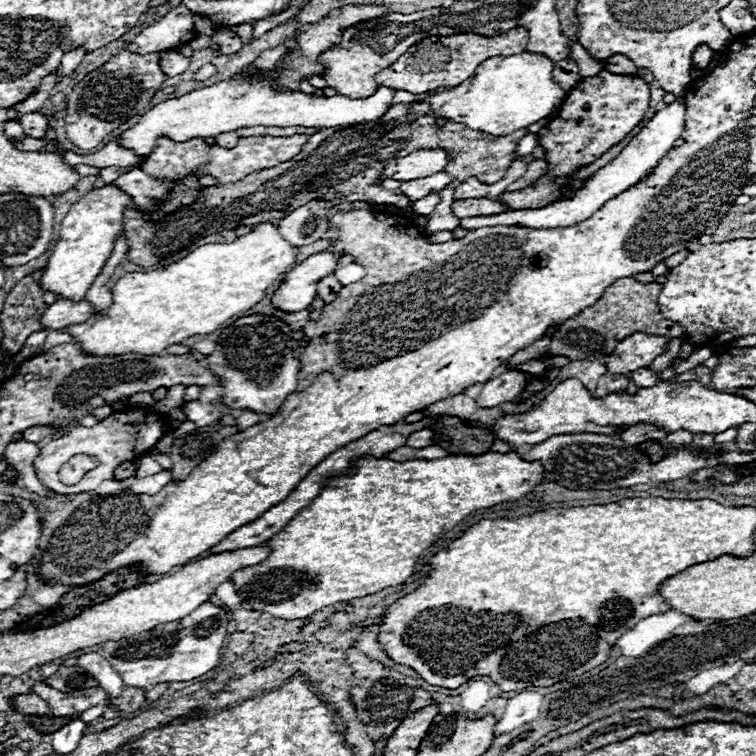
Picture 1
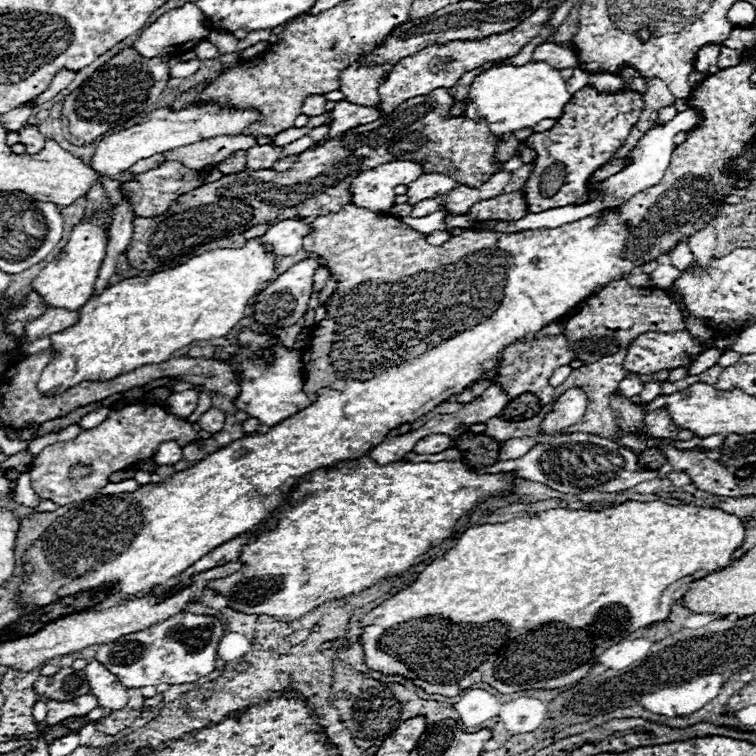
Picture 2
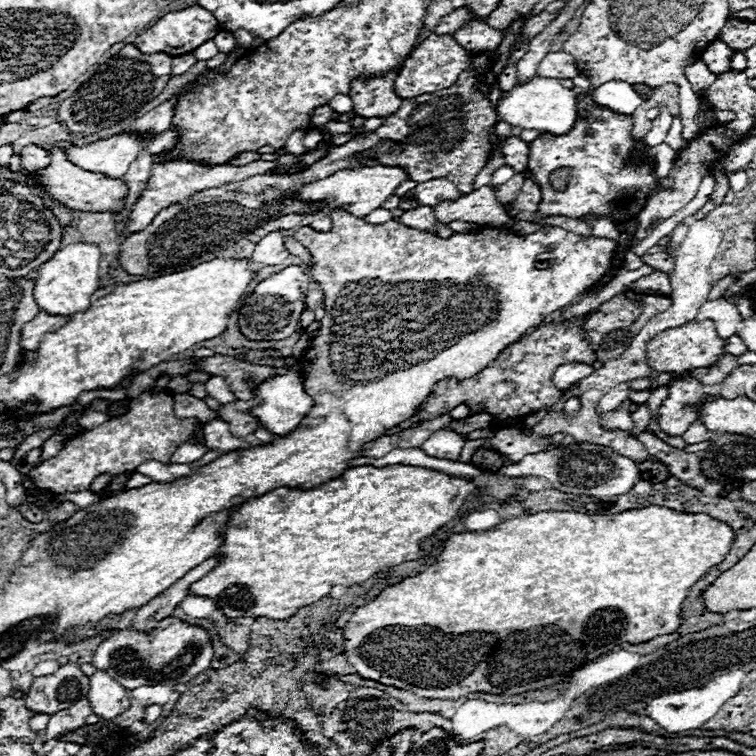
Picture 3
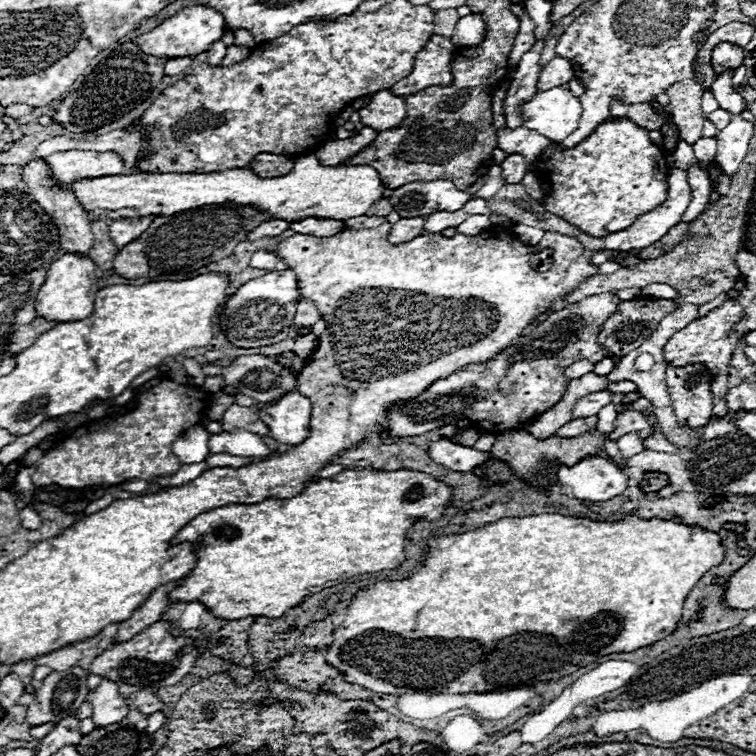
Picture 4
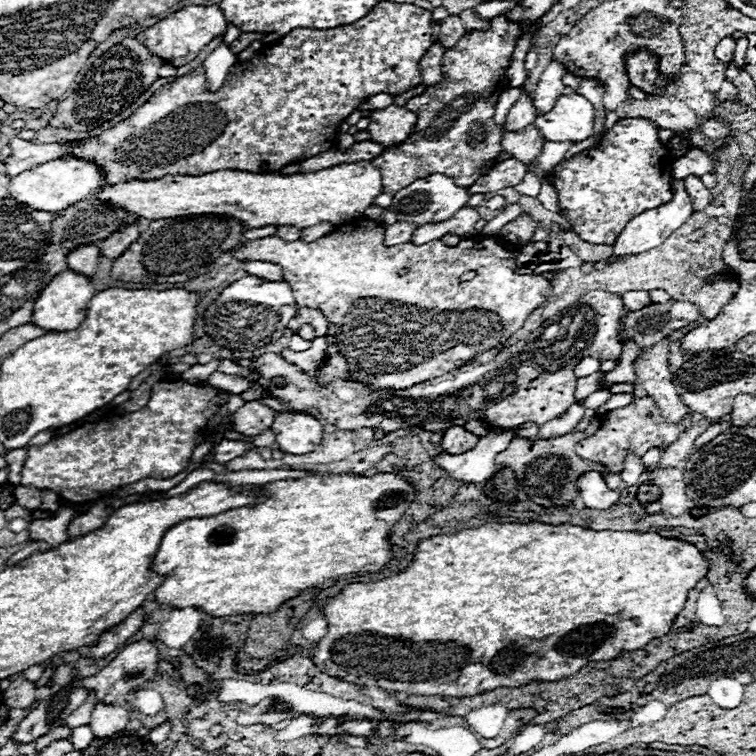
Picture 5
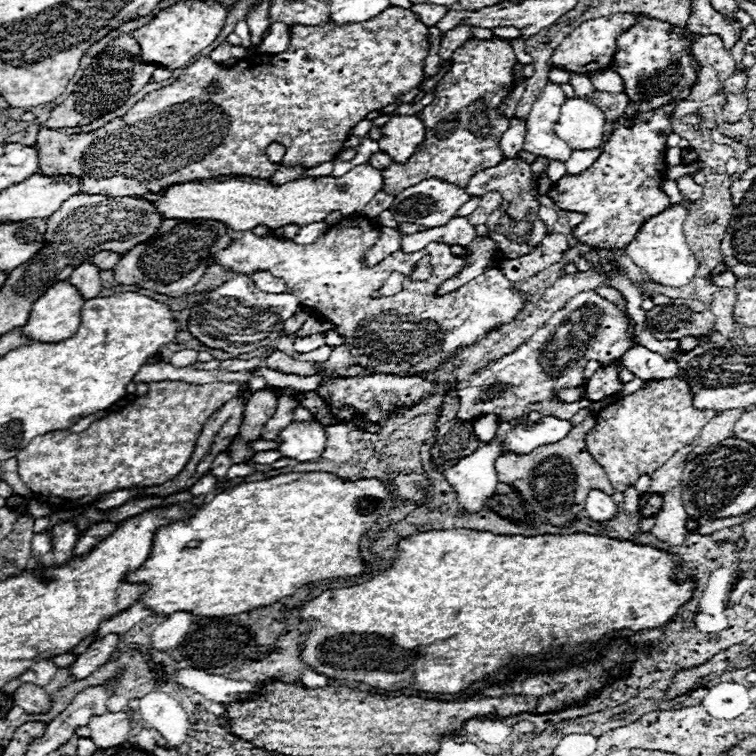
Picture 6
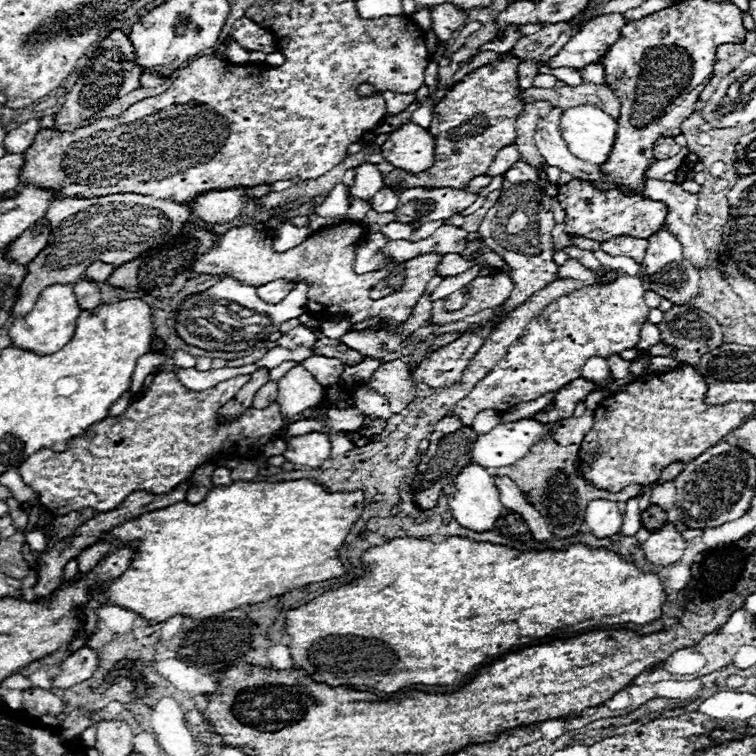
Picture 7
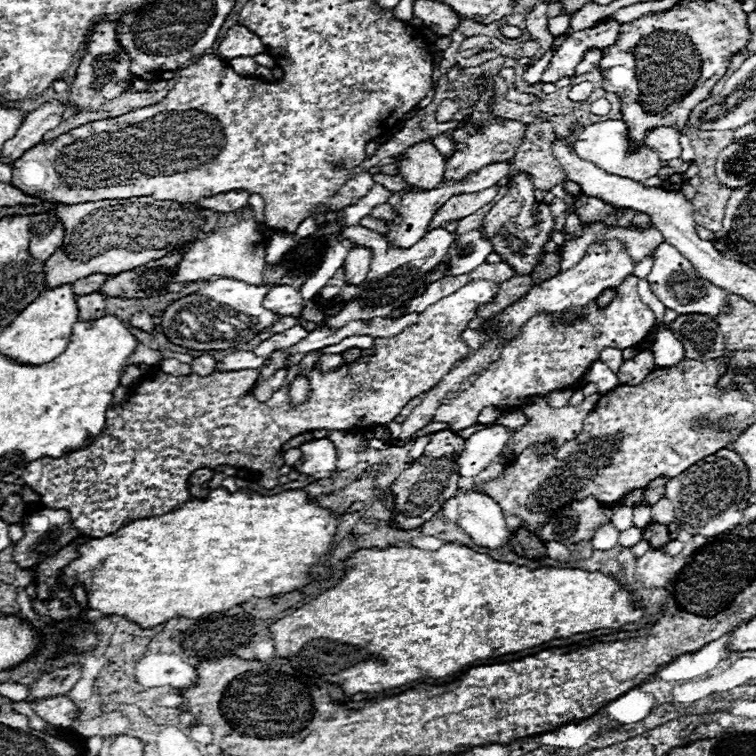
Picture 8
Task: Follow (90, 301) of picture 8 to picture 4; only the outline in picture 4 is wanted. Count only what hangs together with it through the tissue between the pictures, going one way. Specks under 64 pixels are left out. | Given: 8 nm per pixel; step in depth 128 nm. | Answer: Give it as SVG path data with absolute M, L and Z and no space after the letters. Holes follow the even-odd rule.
M32 160L22 168L22 180L24 186L30 190L28 194L44 208L44 212L52 218L52 222L58 226L58 234L60 234L60 246L66 254L82 254L88 256L92 250L92 230L90 230L90 222L88 222L88 214L84 212L84 208L78 204L74 192L68 190L60 190L58 186L52 184L50 176L48 176L48 166L44 160Z

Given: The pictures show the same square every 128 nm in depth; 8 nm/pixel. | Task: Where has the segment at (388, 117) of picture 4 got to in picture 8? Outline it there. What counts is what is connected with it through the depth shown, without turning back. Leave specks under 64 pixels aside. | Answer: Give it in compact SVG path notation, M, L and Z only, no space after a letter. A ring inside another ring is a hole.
M420 142L412 146L402 154L402 160L396 166L408 186L422 190L438 188L446 172L446 160L432 142Z

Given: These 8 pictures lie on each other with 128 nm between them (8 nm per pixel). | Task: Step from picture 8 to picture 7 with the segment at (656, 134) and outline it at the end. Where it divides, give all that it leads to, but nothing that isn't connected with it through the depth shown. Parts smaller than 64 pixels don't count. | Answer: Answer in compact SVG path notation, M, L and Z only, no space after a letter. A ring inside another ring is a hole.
M662 136L654 144L654 158L656 160L666 160L670 156L676 156L680 152L680 146L674 142L672 136Z

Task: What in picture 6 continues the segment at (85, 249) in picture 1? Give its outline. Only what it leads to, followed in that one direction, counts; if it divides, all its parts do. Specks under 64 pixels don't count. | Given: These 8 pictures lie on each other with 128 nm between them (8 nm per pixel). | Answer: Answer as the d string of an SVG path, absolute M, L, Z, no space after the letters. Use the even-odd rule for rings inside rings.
M70 282L48 288L34 304L28 324L20 328L34 342L62 342L76 334L84 298Z

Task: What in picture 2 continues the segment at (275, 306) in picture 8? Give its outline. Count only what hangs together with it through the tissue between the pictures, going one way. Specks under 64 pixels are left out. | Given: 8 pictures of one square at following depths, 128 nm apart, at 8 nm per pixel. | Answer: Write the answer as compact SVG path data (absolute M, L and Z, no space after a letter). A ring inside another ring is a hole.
M296 216L290 220L280 220L274 226L270 226L260 240L272 254L282 258L302 250L302 238L308 232L310 232L310 224L304 224L304 218Z

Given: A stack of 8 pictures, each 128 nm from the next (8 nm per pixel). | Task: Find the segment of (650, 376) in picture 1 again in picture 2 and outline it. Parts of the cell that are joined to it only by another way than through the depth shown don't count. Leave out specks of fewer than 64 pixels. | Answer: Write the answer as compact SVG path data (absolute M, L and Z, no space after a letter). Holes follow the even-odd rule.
M630 374L626 376L622 382L620 382L620 394L626 396L626 398L632 398L632 396L638 396L642 392L642 382L636 374Z

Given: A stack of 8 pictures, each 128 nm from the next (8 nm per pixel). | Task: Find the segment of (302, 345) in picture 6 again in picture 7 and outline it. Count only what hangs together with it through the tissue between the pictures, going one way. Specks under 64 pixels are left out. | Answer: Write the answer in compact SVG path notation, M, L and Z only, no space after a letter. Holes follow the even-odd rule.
M336 316L336 318L330 318L330 320L322 320L320 332L322 332L326 338L338 340L338 338L342 338L342 336L350 330L350 326L352 326L352 322L346 320L346 316Z

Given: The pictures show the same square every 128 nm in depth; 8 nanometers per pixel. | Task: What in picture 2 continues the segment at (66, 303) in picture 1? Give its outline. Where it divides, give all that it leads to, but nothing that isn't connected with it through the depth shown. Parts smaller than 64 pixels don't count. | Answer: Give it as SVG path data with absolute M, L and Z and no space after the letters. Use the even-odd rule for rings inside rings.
M46 308L46 312L30 322L26 322L26 340L32 342L40 336L50 336L54 332L62 332L64 328L72 326L78 322L78 312L74 310L64 310L64 308Z

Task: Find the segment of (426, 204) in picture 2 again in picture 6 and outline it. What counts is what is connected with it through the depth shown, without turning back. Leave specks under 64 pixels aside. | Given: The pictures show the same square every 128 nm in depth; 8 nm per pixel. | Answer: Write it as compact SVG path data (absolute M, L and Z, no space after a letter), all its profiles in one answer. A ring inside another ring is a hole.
M380 228L378 242L364 256L366 264L374 266L374 264L382 262L386 256L398 252L400 250L400 242L402 242L402 234L398 230L394 230L394 228Z

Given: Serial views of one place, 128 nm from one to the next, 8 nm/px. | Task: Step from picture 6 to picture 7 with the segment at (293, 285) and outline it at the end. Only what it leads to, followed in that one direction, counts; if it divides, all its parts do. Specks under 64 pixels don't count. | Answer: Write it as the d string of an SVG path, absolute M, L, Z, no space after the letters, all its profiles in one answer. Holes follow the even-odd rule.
M342 222L338 226L326 228L322 232L312 234L308 240L304 240L300 246L290 248L286 252L274 252L272 250L272 240L264 230L256 230L254 226L244 226L244 228L232 228L226 234L220 234L216 240L216 246L198 256L192 264L194 274L224 274L224 276L234 276L250 286L262 286L274 280L290 280L290 282L308 282L310 292L308 292L307 308L310 312L322 312L326 316L350 316L352 322L362 322L368 316L384 316L388 318L388 324L380 328L390 328L402 320L406 320L412 314L414 304L422 296L428 280L434 276L434 270L438 262L442 260L440 254L426 254L418 256L404 266L406 274L406 284L402 286L400 292L394 292L382 300L370 300L368 292L370 288L380 282L382 278L390 276L396 272L394 264L386 264L384 268L372 272L372 274L362 274L358 276L354 272L354 254L356 246L362 242L366 236L364 228L360 224L350 224Z

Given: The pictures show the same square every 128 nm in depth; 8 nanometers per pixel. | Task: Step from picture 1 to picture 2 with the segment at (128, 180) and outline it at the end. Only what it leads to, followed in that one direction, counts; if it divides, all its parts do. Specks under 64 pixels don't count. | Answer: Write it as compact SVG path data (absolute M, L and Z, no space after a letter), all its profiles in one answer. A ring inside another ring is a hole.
M164 162L162 166L158 166L154 170L148 170L144 174L138 174L134 180L130 180L128 184L124 184L122 188L130 192L130 202L134 206L136 216L152 218L152 216L160 216L162 212L166 212L170 208L170 204L178 196L182 196L186 192L192 192L194 188L204 186L204 184L206 184L206 180L202 178L202 174L198 170L186 168L180 162Z

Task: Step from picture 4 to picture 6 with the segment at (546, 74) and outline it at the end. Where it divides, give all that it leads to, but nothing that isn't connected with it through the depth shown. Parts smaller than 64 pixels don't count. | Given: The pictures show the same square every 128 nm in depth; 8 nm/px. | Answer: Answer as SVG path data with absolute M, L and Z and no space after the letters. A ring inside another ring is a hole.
M548 82L544 94L532 106L532 112L526 122L528 128L524 138L526 152L544 156L548 160L560 160L560 162L566 162L570 158L572 148L564 140L560 140L552 130L552 126L560 116L560 108L564 100L566 96L560 90L560 86Z

